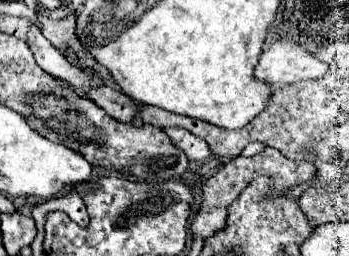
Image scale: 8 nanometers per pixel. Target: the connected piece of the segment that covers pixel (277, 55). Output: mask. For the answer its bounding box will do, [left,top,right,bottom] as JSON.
[256,38,326,88]

